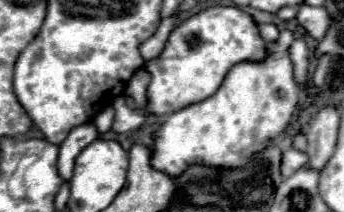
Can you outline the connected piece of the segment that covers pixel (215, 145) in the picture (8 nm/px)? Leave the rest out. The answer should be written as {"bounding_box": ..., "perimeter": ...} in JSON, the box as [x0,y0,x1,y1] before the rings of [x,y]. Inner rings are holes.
{"bounding_box":[150,30,300,178],"perimeter":[[[282,30],[278,42],[268,46],[266,60],[236,64],[214,96],[172,112],[152,134],[150,166],[174,178],[182,176],[192,164],[242,168],[254,160],[268,142],[284,134],[300,96],[298,84],[292,78],[292,62],[288,58],[288,46],[292,40],[294,34],[290,36],[290,30]]]}

